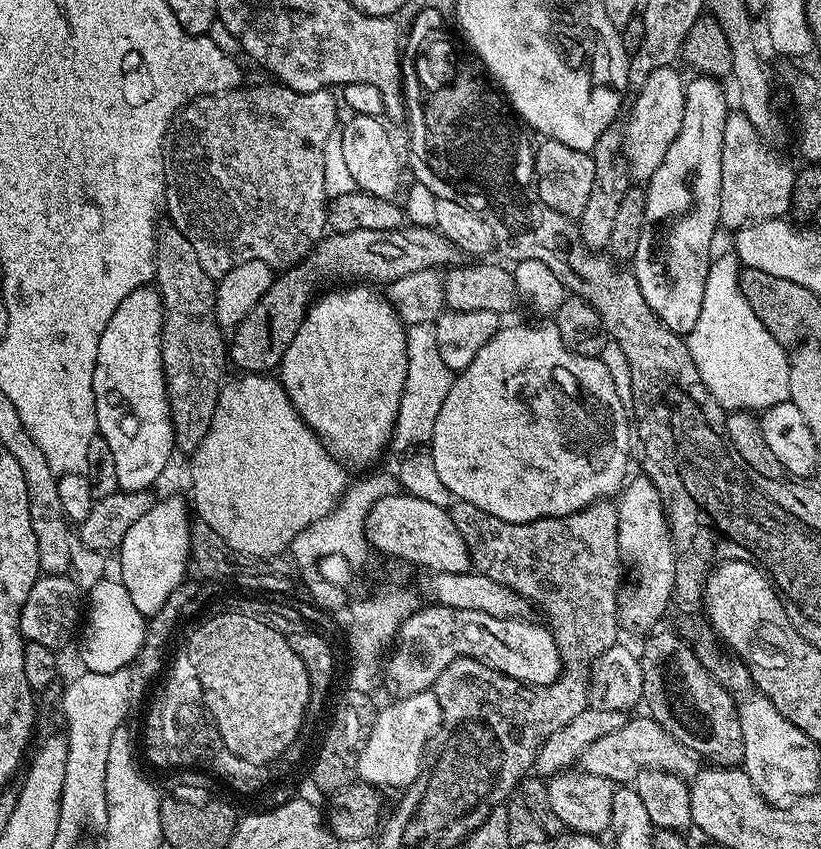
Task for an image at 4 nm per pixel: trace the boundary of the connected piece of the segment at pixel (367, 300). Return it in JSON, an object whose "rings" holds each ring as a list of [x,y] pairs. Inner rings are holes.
{"rings":[[[348,286],[352,288],[340,288],[337,292],[328,292],[324,297],[317,299],[312,307],[308,309],[306,318],[302,326],[298,326],[298,334],[294,334],[294,342],[284,355],[282,365],[282,383],[284,389],[288,392],[288,397],[292,399],[292,404],[298,410],[298,414],[307,424],[313,428],[317,436],[323,440],[328,451],[336,457],[337,460],[345,465],[352,464],[372,464],[392,443],[392,431],[398,418],[398,406],[402,402],[402,390],[406,386],[406,370],[408,367],[408,355],[406,354],[406,338],[408,337],[406,325],[400,320],[396,309],[392,307],[391,302],[386,298],[383,291],[377,290],[372,286]]]}

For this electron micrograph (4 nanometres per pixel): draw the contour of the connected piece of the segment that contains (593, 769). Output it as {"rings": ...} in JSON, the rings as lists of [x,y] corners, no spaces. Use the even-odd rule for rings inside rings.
{"rings":[[[643,715],[637,720],[627,719],[618,730],[598,738],[598,742],[590,742],[580,755],[579,767],[595,776],[604,776],[616,786],[634,782],[640,772],[649,770],[674,770],[680,778],[695,777],[702,768],[701,757],[676,741],[651,715]]]}

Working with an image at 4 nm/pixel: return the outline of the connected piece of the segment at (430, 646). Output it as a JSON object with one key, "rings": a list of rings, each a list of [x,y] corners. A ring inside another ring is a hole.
{"rings":[[[429,603],[429,608],[417,607],[411,615],[400,623],[400,632],[396,635],[388,676],[390,682],[387,691],[393,697],[409,696],[429,691],[435,685],[442,670],[453,667],[463,656],[473,656],[485,668],[503,672],[505,676],[526,684],[552,682],[558,679],[562,671],[560,651],[552,636],[552,629],[543,623],[531,624],[528,618],[494,618],[494,614],[482,614],[482,610],[458,610],[445,604]]]}

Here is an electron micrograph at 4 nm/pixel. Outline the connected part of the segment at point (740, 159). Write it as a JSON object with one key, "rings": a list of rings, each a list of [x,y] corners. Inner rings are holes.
{"rings":[[[739,110],[729,111],[722,142],[722,194],[720,222],[726,229],[739,230],[763,220],[778,220],[789,215],[796,172],[779,160],[764,144],[759,132]]]}

